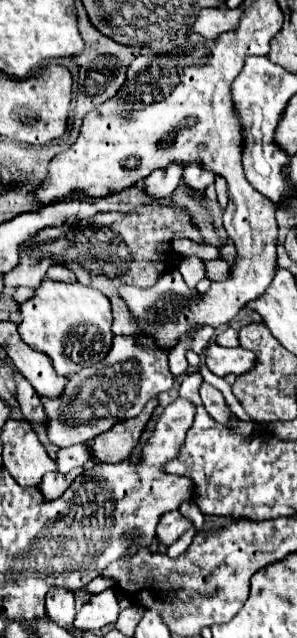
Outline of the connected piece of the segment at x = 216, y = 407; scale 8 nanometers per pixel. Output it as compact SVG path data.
M203 382L201 388L199 388L199 394L201 394L203 406L207 408L207 412L209 412L215 420L227 422L227 424L231 422L231 412L227 410L225 398L223 398L223 394L221 394L217 388L213 388L213 386L209 386L207 382Z

